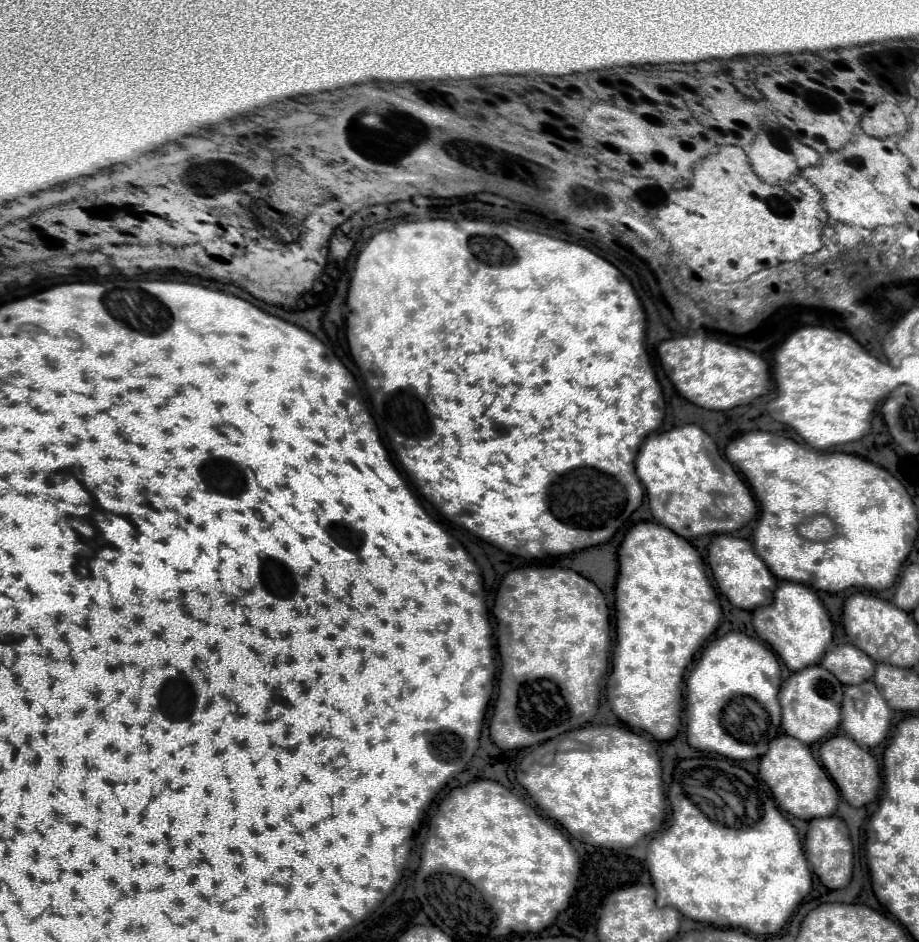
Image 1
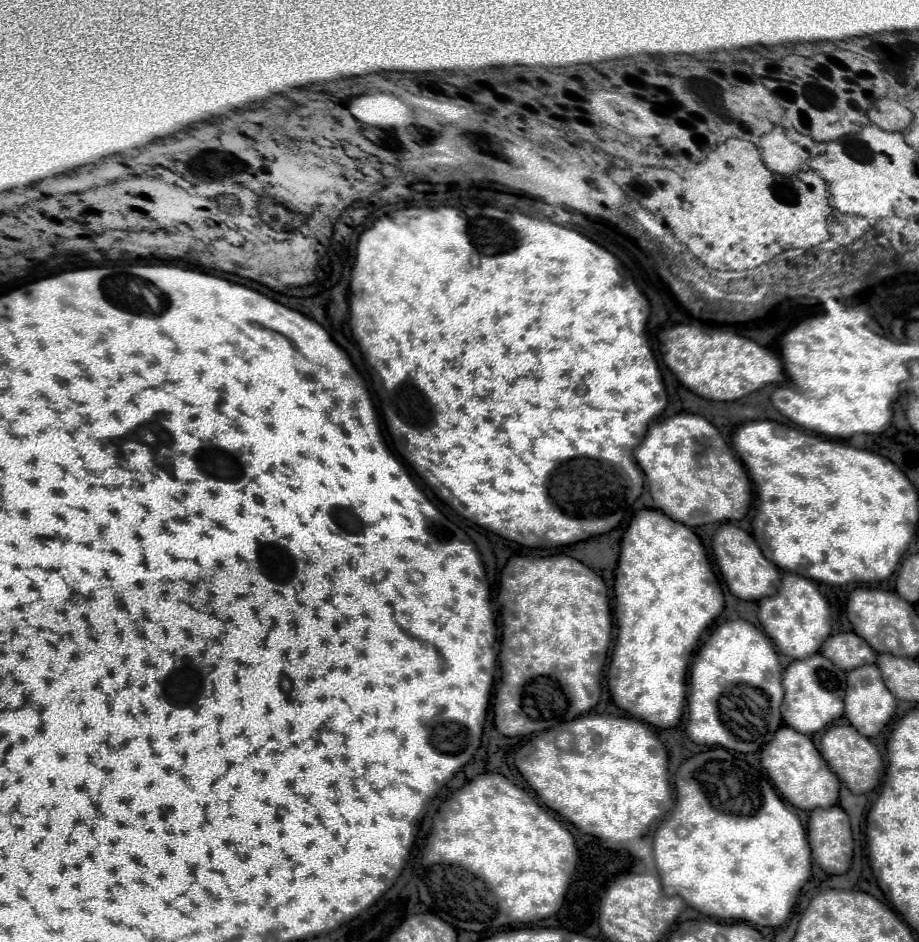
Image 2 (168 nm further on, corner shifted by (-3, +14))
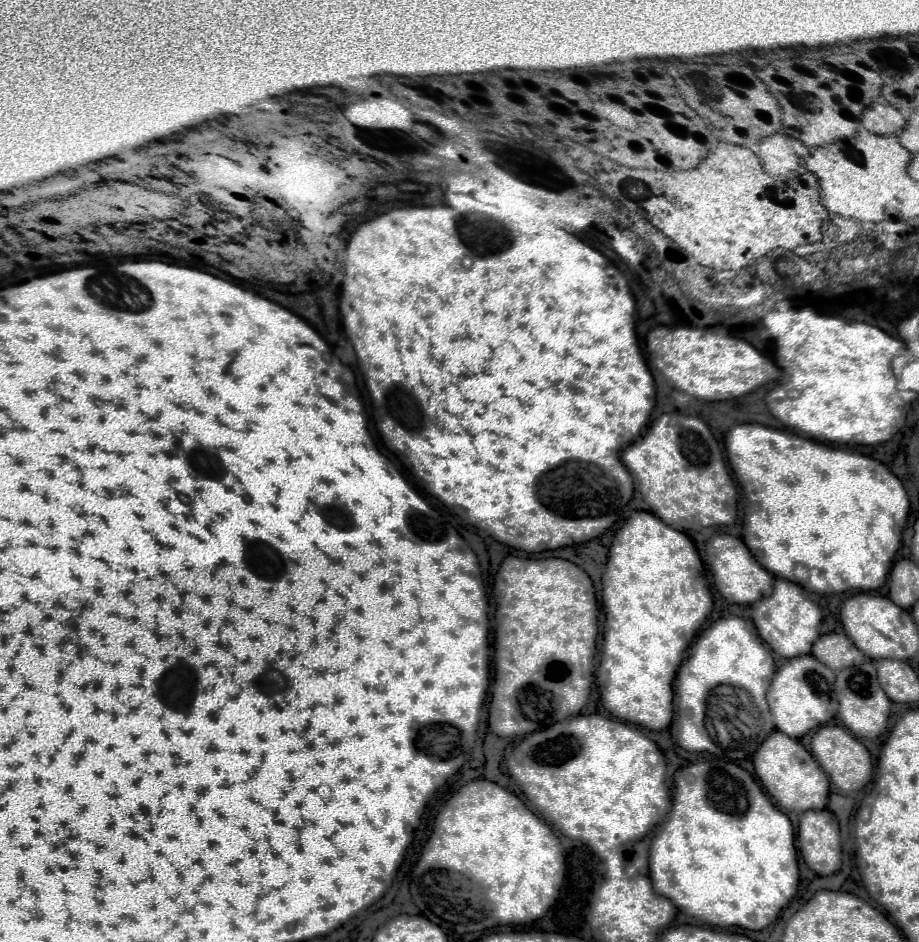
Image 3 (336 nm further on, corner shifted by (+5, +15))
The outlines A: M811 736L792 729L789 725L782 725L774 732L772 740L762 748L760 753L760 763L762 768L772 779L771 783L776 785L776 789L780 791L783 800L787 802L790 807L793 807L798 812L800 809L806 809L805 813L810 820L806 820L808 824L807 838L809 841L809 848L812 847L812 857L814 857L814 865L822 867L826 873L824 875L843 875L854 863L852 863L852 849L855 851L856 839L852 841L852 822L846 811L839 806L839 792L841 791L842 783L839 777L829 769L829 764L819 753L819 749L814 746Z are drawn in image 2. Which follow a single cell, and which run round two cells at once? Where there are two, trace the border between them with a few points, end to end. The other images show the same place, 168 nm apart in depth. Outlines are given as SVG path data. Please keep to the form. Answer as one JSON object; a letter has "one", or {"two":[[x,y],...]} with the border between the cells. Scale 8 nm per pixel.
{"A":{"two":[[838,804],[816,807],[807,814]]}}

